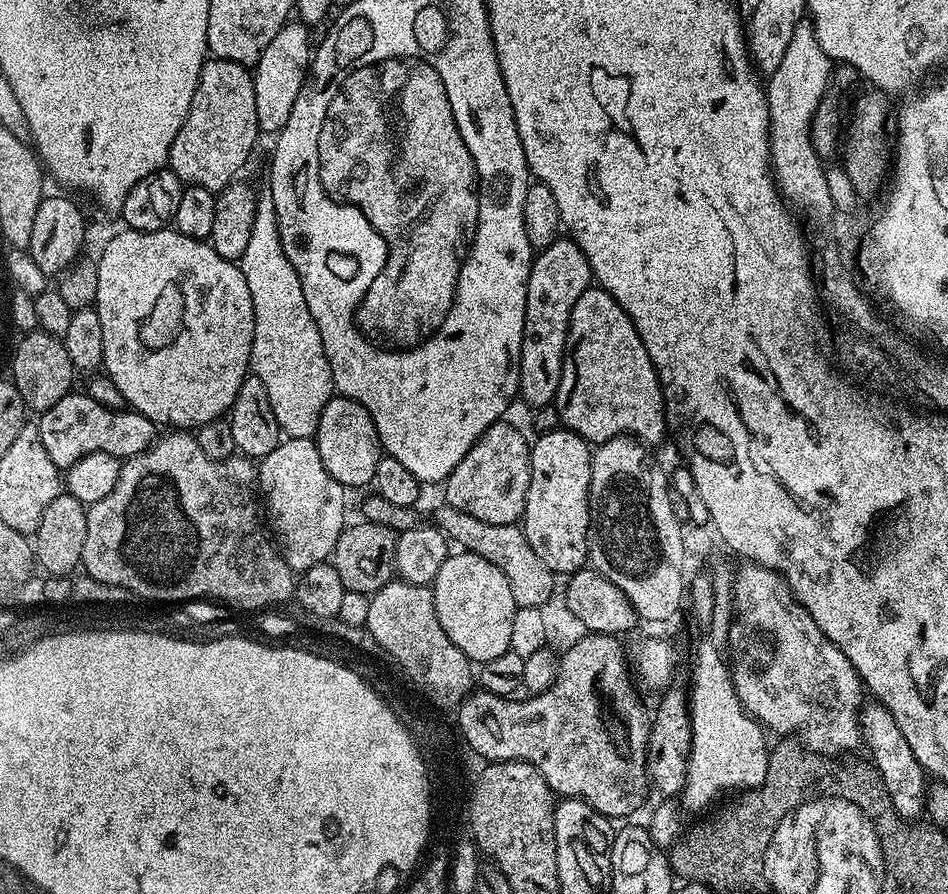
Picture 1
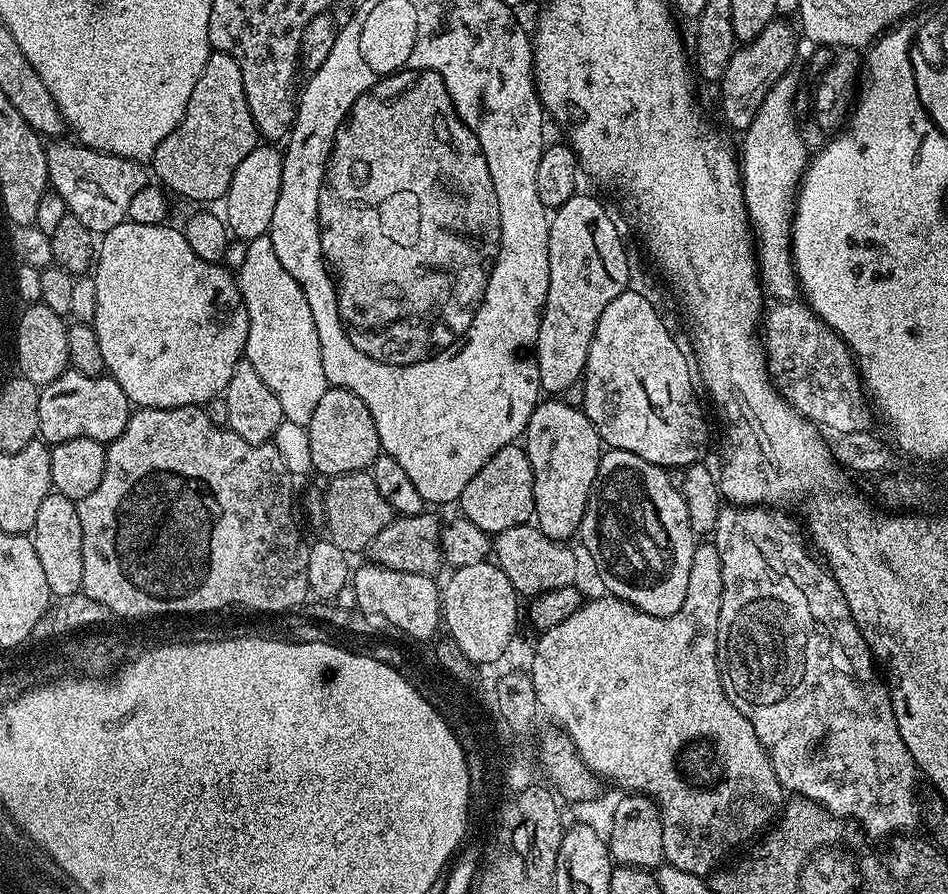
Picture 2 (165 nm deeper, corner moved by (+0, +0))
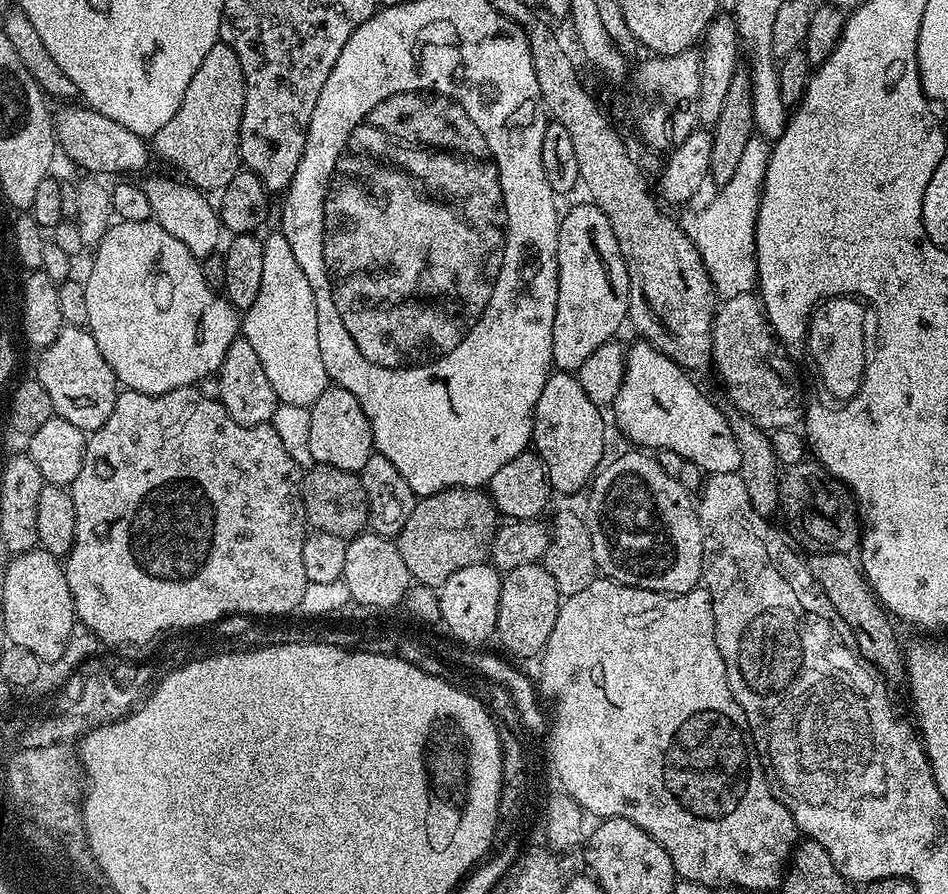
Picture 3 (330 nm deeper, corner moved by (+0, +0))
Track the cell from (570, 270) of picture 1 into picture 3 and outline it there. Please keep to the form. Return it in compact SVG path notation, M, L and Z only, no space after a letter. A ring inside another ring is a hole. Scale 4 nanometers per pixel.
M576 204L561 215L556 230L558 306L554 310L552 363L559 371L576 374L586 358L611 341L628 320L630 282L618 238L598 205Z

